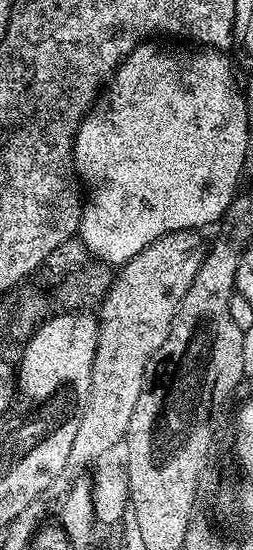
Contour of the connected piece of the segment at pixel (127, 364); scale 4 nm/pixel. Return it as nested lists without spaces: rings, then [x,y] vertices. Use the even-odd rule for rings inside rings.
[[[177,230],[176,232],[168,232],[164,236],[160,236],[152,244],[148,244],[148,248],[144,248],[140,253],[133,258],[131,262],[126,263],[117,271],[116,277],[110,283],[110,289],[106,291],[104,297],[101,299],[102,311],[97,311],[96,317],[98,319],[98,344],[96,346],[96,356],[94,357],[94,371],[92,372],[92,392],[88,400],[88,408],[84,408],[84,420],[80,420],[80,432],[76,432],[76,440],[72,440],[72,448],[68,452],[68,464],[64,468],[61,478],[57,478],[49,488],[51,495],[61,495],[63,492],[71,488],[72,483],[86,470],[86,466],[90,466],[97,460],[101,454],[109,452],[113,446],[121,447],[123,445],[126,429],[132,420],[132,412],[136,412],[136,400],[140,400],[140,392],[144,384],[144,376],[148,364],[152,360],[152,356],[156,356],[156,352],[160,348],[160,344],[164,344],[164,340],[168,340],[168,332],[172,328],[172,320],[176,316],[176,312],[180,308],[180,304],[184,300],[184,292],[188,292],[188,288],[192,288],[192,280],[196,280],[196,272],[200,272],[200,264],[202,259],[205,258],[207,247],[202,246],[201,233],[198,230]]]

